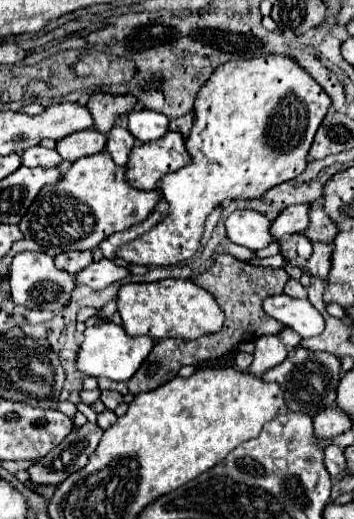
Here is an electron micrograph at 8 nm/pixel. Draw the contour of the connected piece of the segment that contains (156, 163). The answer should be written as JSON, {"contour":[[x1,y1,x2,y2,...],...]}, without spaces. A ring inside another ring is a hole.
{"contour":[[167,132,159,140,131,150,125,178,137,190,155,190,165,174,175,172,185,164,189,164,189,152,185,150,183,136,179,132]]}

